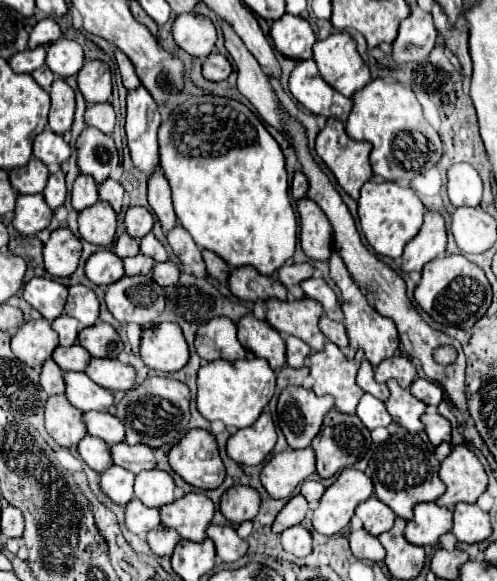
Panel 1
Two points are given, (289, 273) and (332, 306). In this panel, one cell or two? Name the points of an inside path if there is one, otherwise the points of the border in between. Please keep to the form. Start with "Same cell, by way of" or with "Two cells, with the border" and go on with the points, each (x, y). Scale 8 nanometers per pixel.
Two cells, with the border (305, 296), (305, 292), (302, 290), (301, 283), (315, 275)

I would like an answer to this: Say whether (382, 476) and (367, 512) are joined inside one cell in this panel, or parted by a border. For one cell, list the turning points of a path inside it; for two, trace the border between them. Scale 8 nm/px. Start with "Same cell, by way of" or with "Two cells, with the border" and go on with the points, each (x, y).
Two cells, with the border (374, 494), (379, 498), (379, 501), (382, 501), (384, 502), (384, 504), (387, 504), (396, 513), (397, 517)

